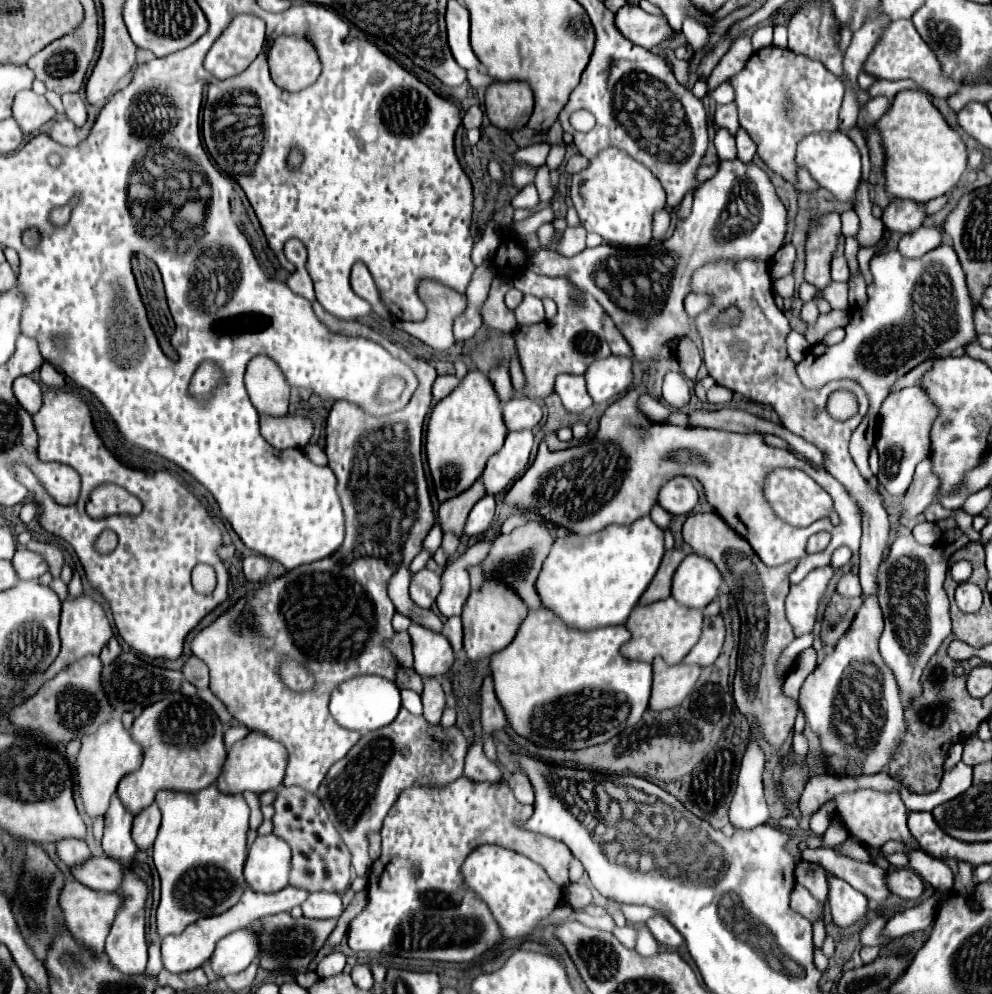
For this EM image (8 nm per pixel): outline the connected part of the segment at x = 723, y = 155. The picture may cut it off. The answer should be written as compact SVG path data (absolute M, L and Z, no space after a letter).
M718 128L718 130L716 130L714 146L716 146L716 150L718 150L718 158L720 158L720 160L732 160L732 158L736 158L734 136L732 136L726 128Z

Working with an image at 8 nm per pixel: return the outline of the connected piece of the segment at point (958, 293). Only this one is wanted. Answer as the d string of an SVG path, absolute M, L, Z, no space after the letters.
M940 244L922 258L904 260L898 250L886 250L872 258L870 270L874 284L868 286L870 302L864 308L853 308L846 338L840 344L810 348L808 356L796 366L806 388L820 388L830 380L852 378L870 398L870 408L850 440L850 454L864 478L870 478L868 452L876 440L878 410L890 394L890 386L932 356L948 356L956 348L964 348L976 340L972 324L972 304L964 282L958 256L950 244Z

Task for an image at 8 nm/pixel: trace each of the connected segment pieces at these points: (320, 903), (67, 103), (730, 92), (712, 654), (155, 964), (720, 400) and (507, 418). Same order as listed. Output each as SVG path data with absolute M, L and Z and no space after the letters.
M312 892L302 904L306 918L336 918L342 914L342 900L336 892Z
M64 94L62 96L64 102L64 110L68 120L72 120L76 126L84 126L86 122L86 104L82 100L80 94Z
M726 80L726 82L722 82L714 92L710 92L708 96L714 98L718 104L728 104L728 102L734 100L734 88L732 88L732 84L728 84L728 80Z
M722 616L706 618L704 628L702 628L702 636L700 636L698 644L684 658L684 664L700 664L702 668L714 664L714 660L720 656L724 636L726 636L726 628L724 628Z
M151 943L148 947L148 962L145 974L154 974L154 976L156 976L162 969L161 946Z
M714 384L714 386L706 392L706 398L708 398L708 402L712 402L712 404L726 404L726 402L732 400L732 392L730 392L728 388L724 388L724 386Z
M512 398L504 404L504 424L508 430L532 430L540 418L542 410L530 398Z

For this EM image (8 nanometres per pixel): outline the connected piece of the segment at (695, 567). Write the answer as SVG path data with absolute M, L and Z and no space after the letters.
M688 554L676 568L676 576L672 576L672 598L678 604L702 610L716 598L720 584L722 574L710 560Z

